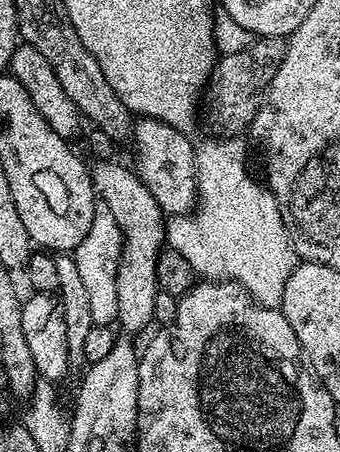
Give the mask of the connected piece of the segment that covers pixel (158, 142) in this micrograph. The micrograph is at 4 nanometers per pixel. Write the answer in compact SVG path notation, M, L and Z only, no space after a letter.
M142 118L135 123L132 133L132 145L138 151L138 164L136 171L138 176L152 190L152 198L161 206L163 213L170 218L182 218L195 207L198 200L198 177L194 175L194 153L196 151L195 141L190 141L191 137L185 132L176 130L159 120Z

